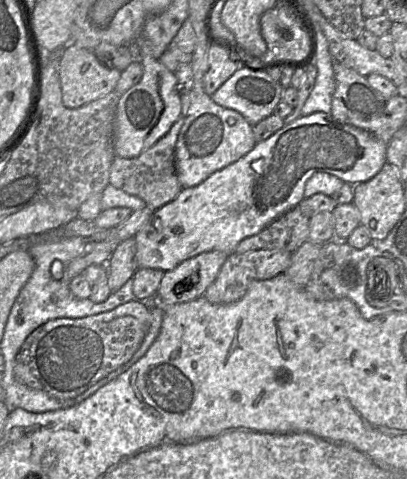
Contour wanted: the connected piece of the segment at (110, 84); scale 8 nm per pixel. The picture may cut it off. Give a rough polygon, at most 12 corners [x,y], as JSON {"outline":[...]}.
{"outline":[[69,42],[59,60],[62,101],[79,108],[115,90],[121,72]]}

